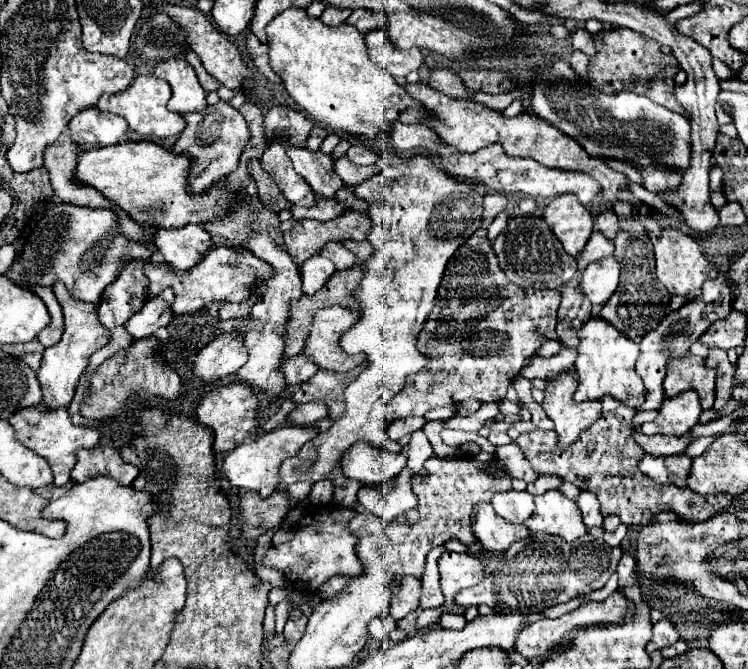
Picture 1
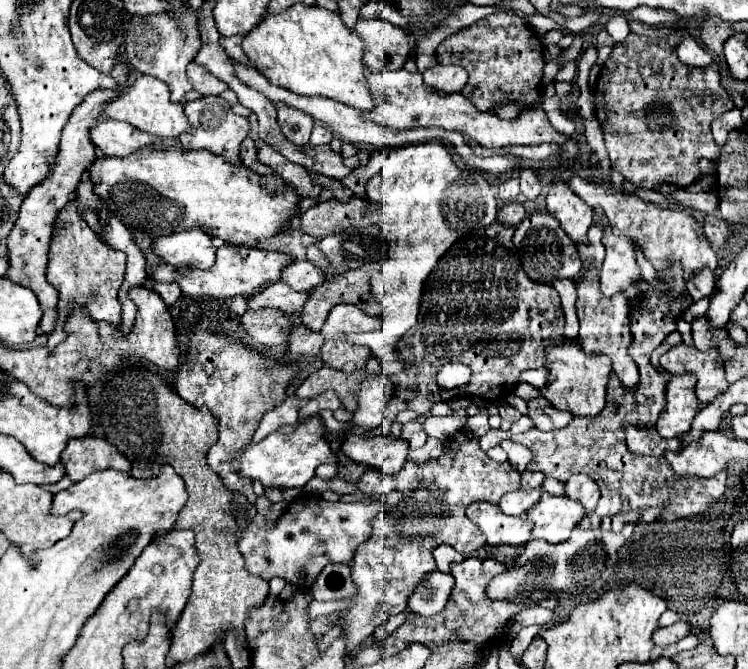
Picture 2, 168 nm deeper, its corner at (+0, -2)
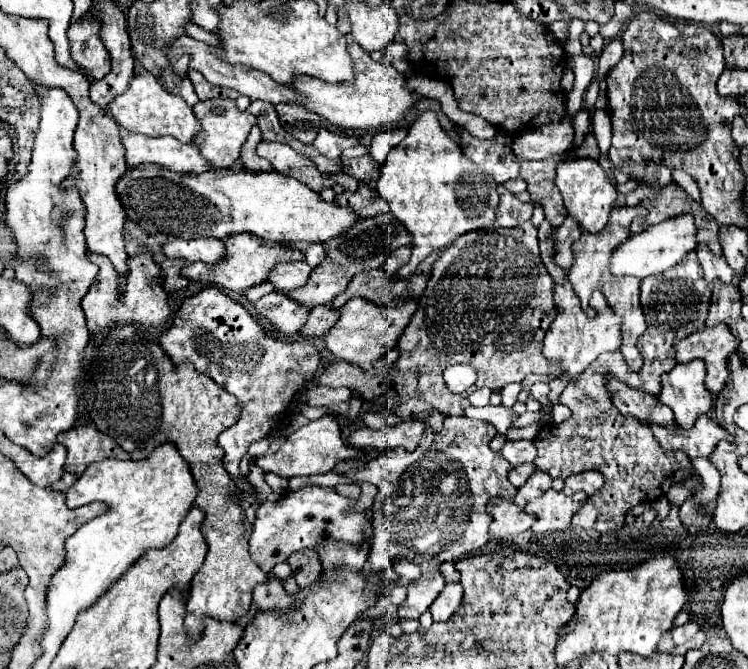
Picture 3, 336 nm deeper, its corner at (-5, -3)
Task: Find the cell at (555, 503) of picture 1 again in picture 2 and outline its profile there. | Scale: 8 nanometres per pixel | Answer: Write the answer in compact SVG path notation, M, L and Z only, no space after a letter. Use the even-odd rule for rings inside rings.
M542 492L538 504L532 506L526 516L534 522L534 538L558 544L570 538L570 532L584 516L584 508L580 502L574 502L568 496L552 496Z

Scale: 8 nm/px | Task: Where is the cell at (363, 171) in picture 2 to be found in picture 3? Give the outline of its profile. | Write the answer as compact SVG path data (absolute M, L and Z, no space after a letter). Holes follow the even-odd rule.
M395 127L393 131L383 131L377 133L373 137L373 143L369 147L369 155L377 161L377 165L381 167L391 151L391 147L395 147L397 143L401 143L401 139L407 135L407 127Z

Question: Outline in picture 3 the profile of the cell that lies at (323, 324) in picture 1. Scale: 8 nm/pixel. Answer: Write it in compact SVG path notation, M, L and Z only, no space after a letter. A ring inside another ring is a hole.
M351 299L341 307L339 313L341 313L339 321L335 323L333 331L325 335L325 345L337 359L367 371L373 367L375 359L383 357L391 347L397 345L397 339L401 337L403 329L407 327L407 323L415 313L415 305L413 301L409 301L387 309L387 307L377 307L373 303L365 303L365 299Z

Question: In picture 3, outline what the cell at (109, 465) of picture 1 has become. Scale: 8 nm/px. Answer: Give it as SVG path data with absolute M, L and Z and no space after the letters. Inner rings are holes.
M93 425L75 427L73 431L61 433L61 445L67 449L65 471L79 477L91 463L115 457L115 459L131 459L127 451L123 451L115 439L97 431Z

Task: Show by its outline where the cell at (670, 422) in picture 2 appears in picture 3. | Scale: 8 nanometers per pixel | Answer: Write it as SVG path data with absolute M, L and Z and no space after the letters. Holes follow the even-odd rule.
M697 359L687 365L675 365L661 377L661 395L657 399L673 409L677 425L685 431L693 429L697 417L705 415L713 405L703 381L705 365Z

